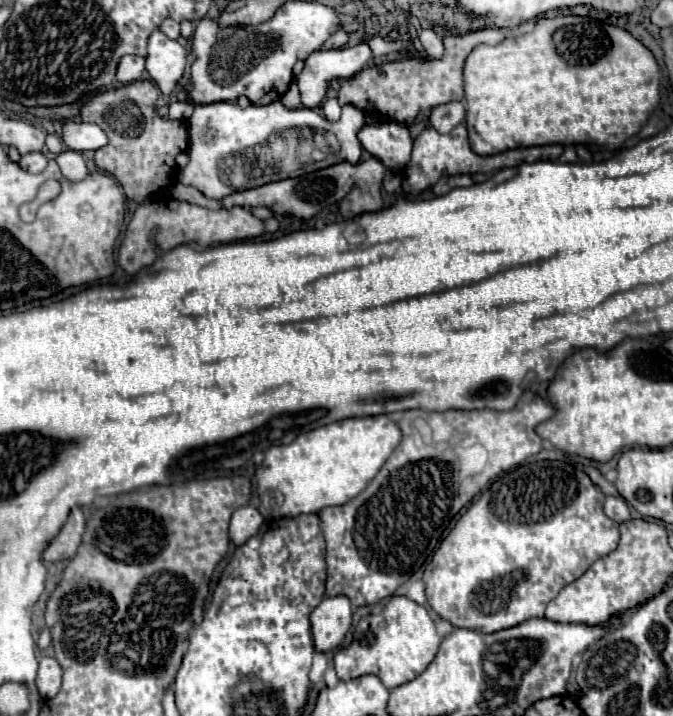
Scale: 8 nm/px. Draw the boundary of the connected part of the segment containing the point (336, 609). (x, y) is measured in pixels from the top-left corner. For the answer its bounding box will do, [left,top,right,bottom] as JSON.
[310,596,352,652]

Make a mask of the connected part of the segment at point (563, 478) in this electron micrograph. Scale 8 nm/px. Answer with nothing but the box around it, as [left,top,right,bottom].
[424,460,620,632]

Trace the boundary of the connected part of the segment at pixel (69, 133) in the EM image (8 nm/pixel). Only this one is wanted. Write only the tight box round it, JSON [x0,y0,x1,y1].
[62,120,106,152]

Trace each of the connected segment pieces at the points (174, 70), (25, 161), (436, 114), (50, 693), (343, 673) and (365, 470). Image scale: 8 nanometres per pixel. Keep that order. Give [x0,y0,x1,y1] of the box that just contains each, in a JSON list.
[[144,30,186,94],[18,152,48,174],[430,102,464,134],[36,656,62,698],[334,596,440,688],[256,414,402,518]]

